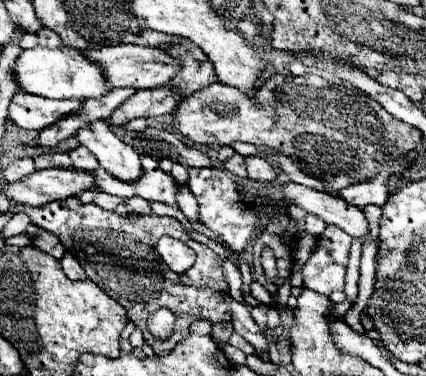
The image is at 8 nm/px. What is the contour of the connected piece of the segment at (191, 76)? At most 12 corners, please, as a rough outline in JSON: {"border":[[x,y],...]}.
{"border":[[183,40],[165,48],[181,60],[171,82],[191,96],[217,82],[207,54]]}

